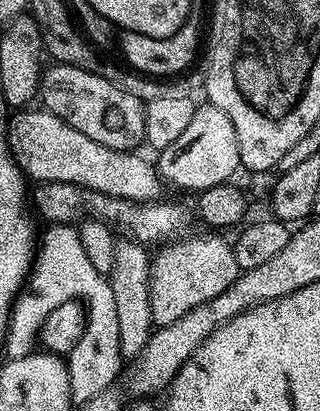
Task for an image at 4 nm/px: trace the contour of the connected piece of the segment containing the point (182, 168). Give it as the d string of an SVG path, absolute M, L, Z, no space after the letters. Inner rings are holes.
M201 103L194 110L194 119L185 132L170 146L159 149L158 170L165 181L185 184L188 188L203 190L210 186L227 184L235 172L241 171L238 154L238 134L234 134L234 122L218 110L218 106Z

